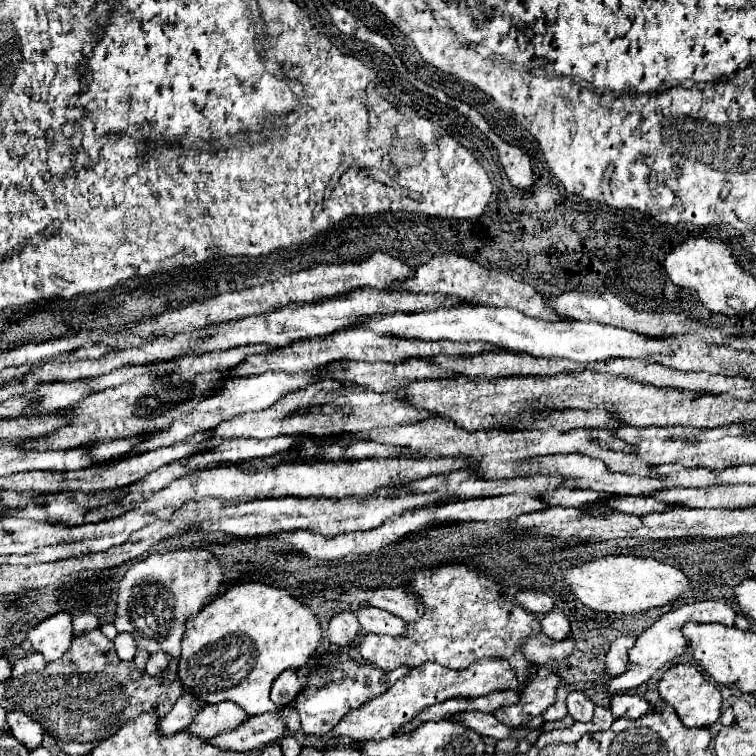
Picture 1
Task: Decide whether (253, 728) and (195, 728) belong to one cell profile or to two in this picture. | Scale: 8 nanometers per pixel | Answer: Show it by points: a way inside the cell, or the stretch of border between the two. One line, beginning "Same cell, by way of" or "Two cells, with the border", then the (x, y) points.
Two cells, with the border (209, 738), (237, 729), (237, 726), (244, 724), (249, 719), (249, 716)

